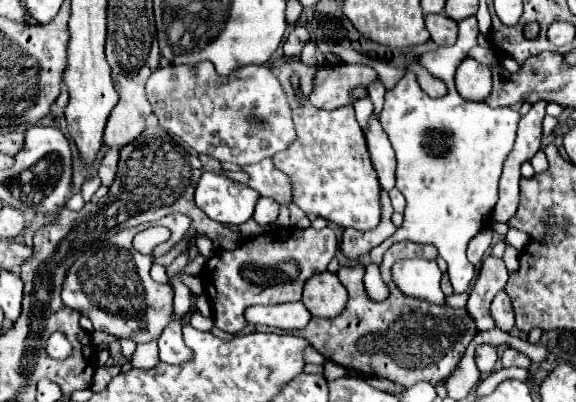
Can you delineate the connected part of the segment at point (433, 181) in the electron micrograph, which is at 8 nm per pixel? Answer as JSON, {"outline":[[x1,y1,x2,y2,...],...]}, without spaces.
{"outline":[[467,17,459,23,459,39,455,45,421,55,421,65,445,81,449,89,445,97,431,99,419,87,415,73,407,71,401,81,387,91,381,111,381,125,397,155,395,187,405,195,407,207,403,225,371,251,371,261,381,265,383,253,397,241,431,243,439,247,439,255,449,265,449,281,455,293,465,293,475,277,465,249,487,223,497,203,499,175,505,157,513,151,517,123,521,119,517,109,491,109,487,103,473,103,457,93,453,81,455,71,467,57,467,51,477,45,477,35,475,17]]}

